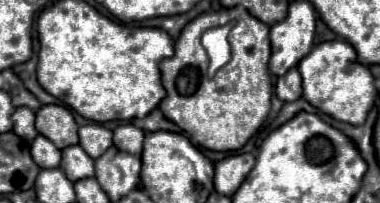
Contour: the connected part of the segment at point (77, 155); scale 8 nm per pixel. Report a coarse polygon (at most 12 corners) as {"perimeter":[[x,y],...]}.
{"perimeter":[[81,145],[63,149],[61,171],[71,181],[93,177],[95,161]]}

